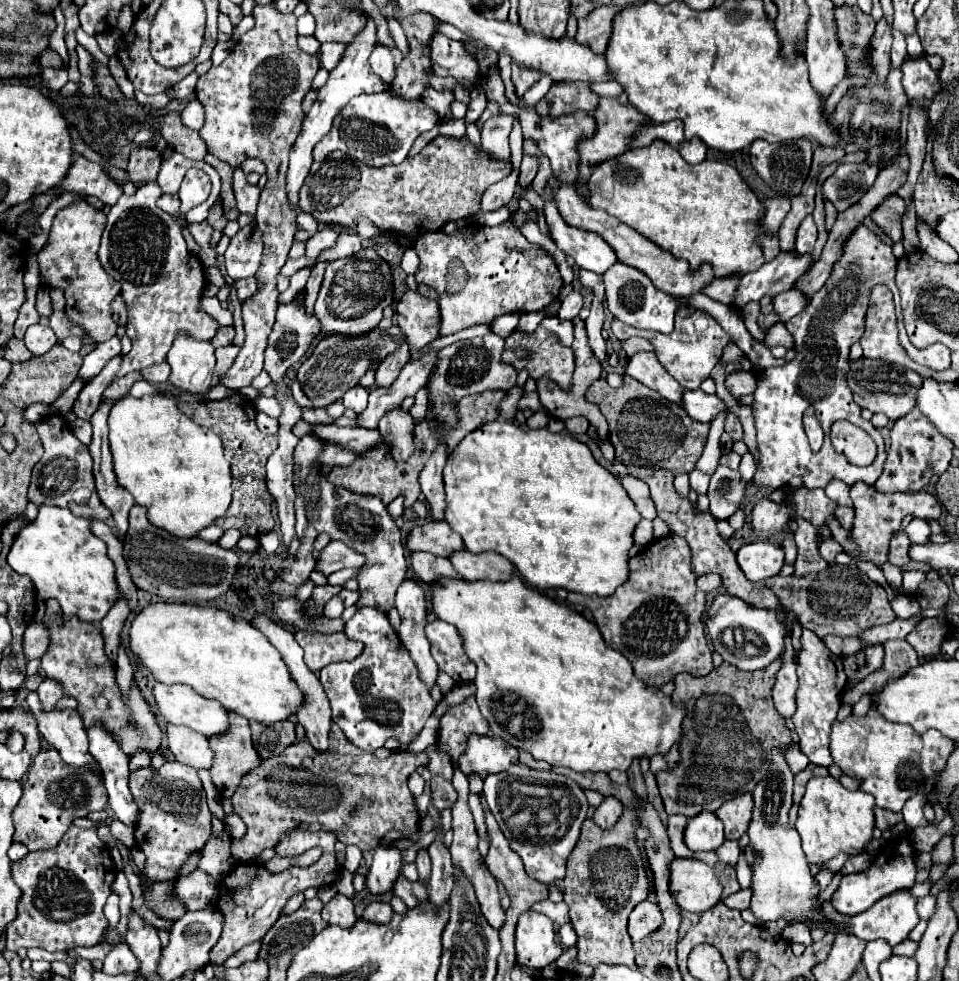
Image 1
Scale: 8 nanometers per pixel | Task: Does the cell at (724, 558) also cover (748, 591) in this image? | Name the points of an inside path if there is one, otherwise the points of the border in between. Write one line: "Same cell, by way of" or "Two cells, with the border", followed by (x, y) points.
Same cell, by way of (733, 575)

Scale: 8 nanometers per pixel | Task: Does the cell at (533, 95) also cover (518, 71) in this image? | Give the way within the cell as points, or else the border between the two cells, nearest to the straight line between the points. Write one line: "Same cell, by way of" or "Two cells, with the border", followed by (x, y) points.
Two cells, with the border (522, 98), (523, 94), (525, 94), (525, 92), (535, 82), (538, 82), (542, 78), (542, 75)

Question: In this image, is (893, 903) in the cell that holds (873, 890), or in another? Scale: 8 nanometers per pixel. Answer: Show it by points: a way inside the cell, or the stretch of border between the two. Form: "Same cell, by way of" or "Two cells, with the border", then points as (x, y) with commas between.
Two cells, with the border (837, 910), (841, 914), (861, 915), (863, 912), (871, 909), (875, 902), (884, 898), (887, 894), (892, 894), (895, 890), (911, 889)

